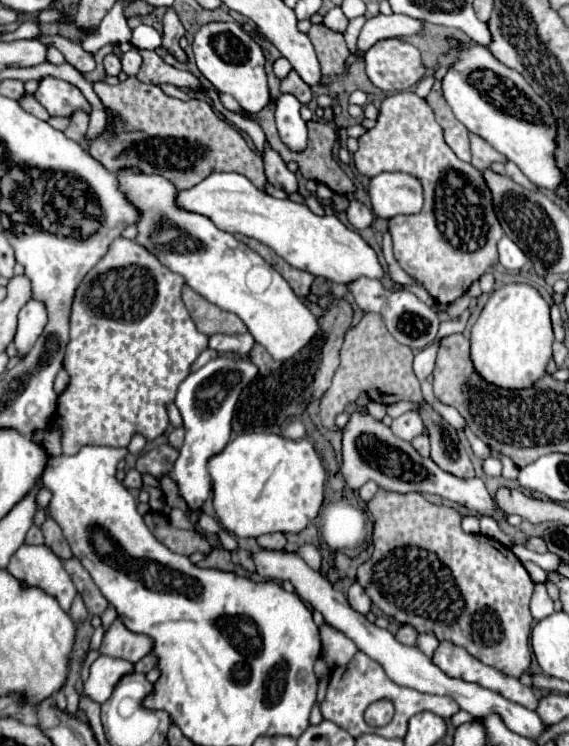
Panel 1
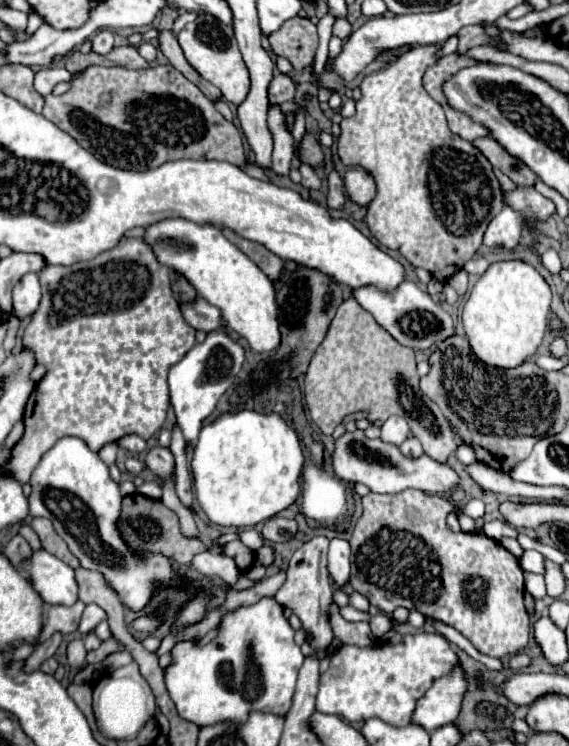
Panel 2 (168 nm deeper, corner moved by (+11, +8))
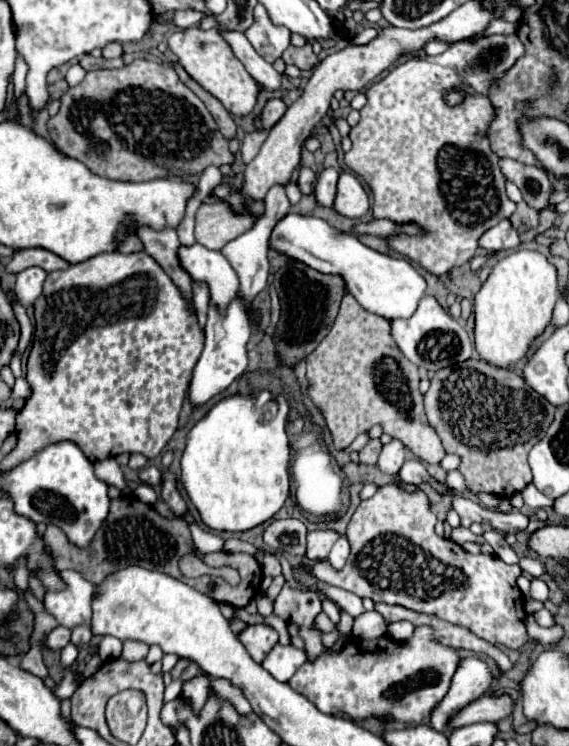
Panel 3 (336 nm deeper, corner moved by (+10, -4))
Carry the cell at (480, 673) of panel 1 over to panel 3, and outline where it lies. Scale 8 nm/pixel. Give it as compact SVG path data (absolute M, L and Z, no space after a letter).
M429 626L415 628L413 636L407 642L395 642L391 638L375 638L375 640L355 640L359 650L351 650L351 640L337 652L321 652L317 660L307 660L295 676L289 680L289 686L311 700L323 714L337 714L339 710L349 714L353 720L377 718L383 714L391 714L397 722L419 724L427 718L433 708L443 700L445 692L449 690L453 672L461 662L459 652L453 646L441 644Z

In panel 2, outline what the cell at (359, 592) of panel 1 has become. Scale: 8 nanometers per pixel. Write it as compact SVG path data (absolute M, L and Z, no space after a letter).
M330 540L328 570L336 588L342 588L350 582L350 544L346 540Z

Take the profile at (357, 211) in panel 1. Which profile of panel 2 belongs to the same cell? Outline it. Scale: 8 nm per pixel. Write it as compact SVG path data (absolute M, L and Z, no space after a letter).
M330 172L328 184L330 184L330 188L328 188L328 208L342 210L344 204L346 204L346 192L344 192L344 182L338 176L338 172Z

